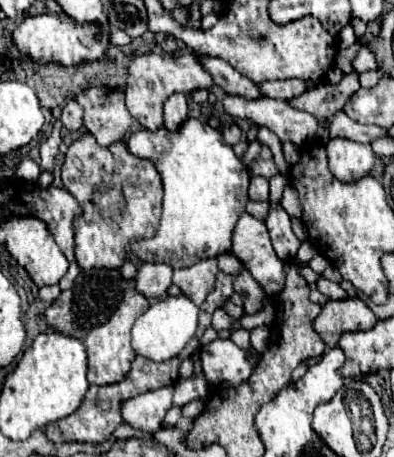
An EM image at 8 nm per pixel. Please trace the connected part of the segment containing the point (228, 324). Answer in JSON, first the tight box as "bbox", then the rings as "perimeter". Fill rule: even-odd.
{"bbox":[211,309,235,331],"perimeter":[[[219,309],[219,311],[215,311],[211,325],[219,331],[219,329],[231,329],[235,321],[231,315],[227,315],[223,309]]]}

